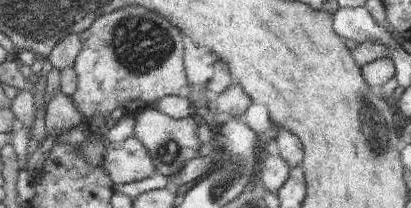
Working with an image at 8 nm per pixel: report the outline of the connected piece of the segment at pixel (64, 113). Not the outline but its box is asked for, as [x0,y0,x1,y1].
[44,91,84,139]

